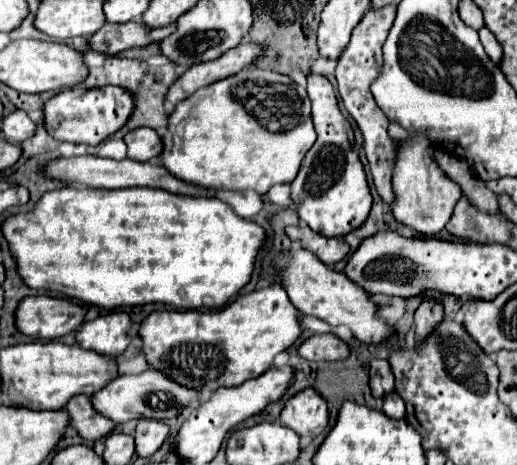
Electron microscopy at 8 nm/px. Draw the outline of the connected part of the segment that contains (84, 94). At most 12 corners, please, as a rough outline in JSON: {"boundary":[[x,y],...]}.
{"boundary":[[78,85],[42,111],[54,139],[98,145],[128,121],[134,99]]}

